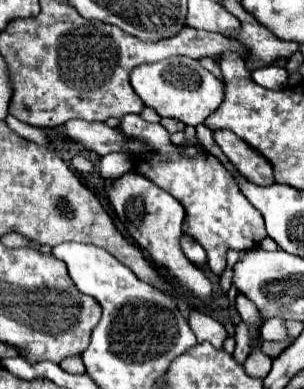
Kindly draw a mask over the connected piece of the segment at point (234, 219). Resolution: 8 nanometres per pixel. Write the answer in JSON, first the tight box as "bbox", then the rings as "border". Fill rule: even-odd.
{"bbox":[118,113,268,275],"border":[[[138,113],[122,117],[118,129],[124,137],[140,139],[144,143],[144,151],[136,155],[136,171],[146,179],[152,179],[160,189],[168,191],[182,203],[186,209],[184,233],[194,237],[206,249],[212,273],[220,275],[226,269],[226,253],[230,249],[248,251],[268,237],[260,211],[244,197],[238,183],[224,169],[218,157],[212,157],[206,151],[200,151],[196,157],[186,157],[170,141],[170,133],[164,131],[160,123],[148,123]]]}

